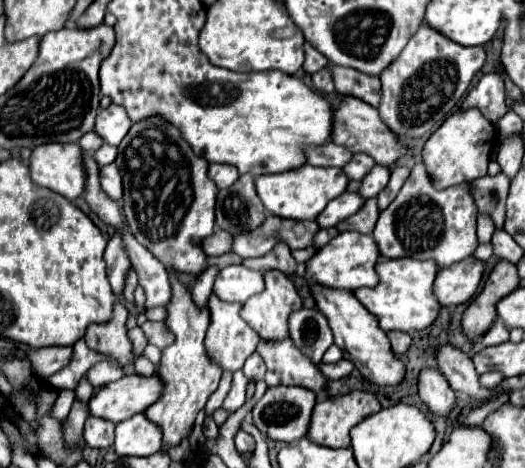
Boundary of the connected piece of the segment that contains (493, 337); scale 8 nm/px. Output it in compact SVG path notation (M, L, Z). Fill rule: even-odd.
M497 321L497 323L493 323L493 327L485 333L485 337L481 339L483 341L483 345L499 345L499 343L505 343L505 341L509 341L509 331Z

